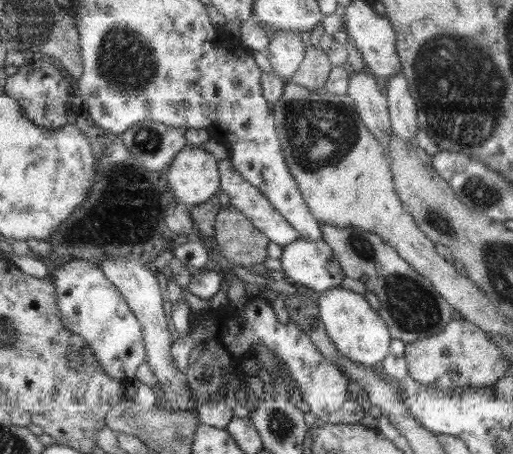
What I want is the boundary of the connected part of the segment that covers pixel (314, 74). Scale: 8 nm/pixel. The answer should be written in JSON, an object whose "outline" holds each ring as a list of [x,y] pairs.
{"outline":[[[307,43],[304,62],[291,82],[313,91],[321,90],[330,78],[332,66],[328,51],[325,52],[319,46]]]}

